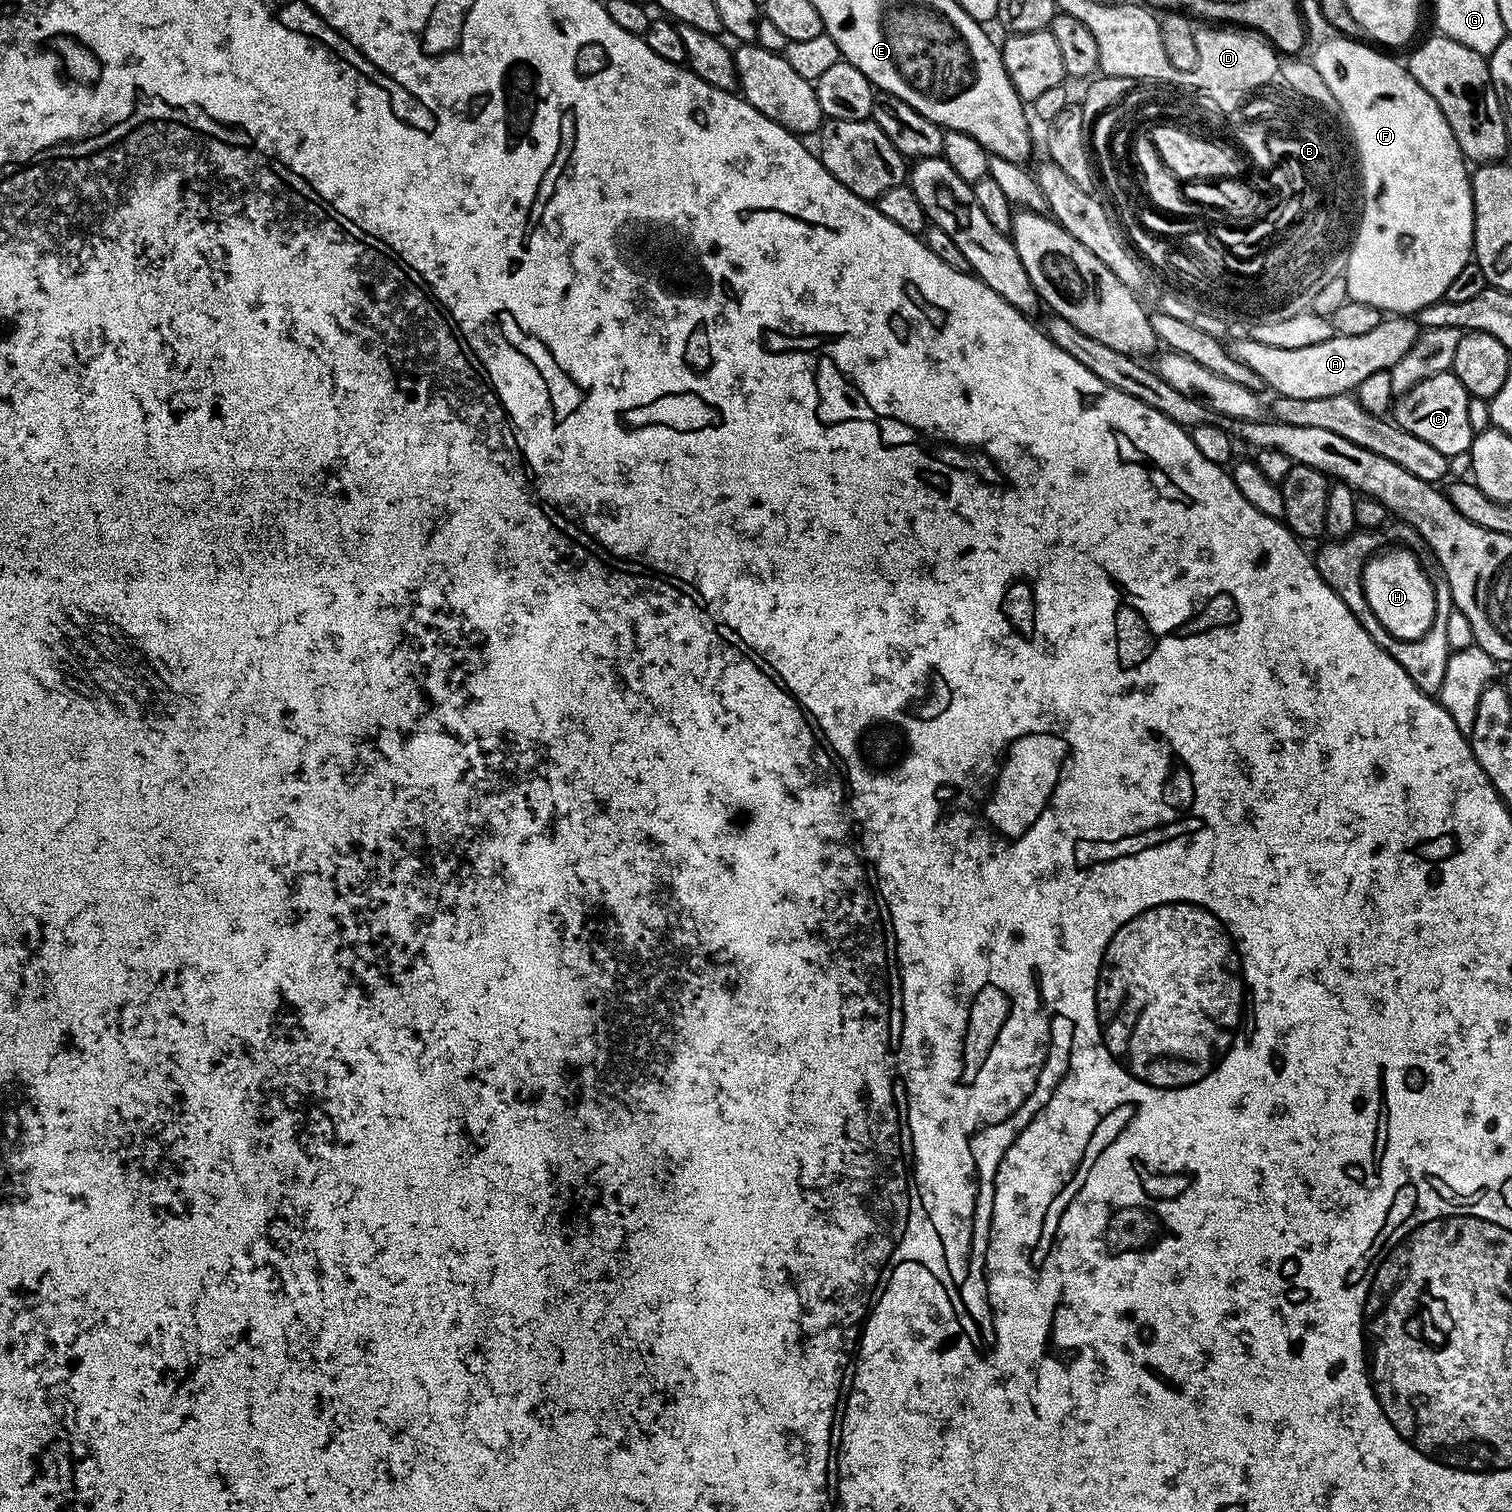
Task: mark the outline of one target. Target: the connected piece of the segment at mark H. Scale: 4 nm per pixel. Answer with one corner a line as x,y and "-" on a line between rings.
1405,547
1395,548
1367,560
1362,572
1363,592
1372,612
1389,634
1400,640
1417,640
1433,624
1434,590
1419,557

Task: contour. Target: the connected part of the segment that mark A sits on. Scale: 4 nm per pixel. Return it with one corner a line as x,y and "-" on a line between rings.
1392,314
1384,323
1374,326
1370,334
1362,334
1352,340
1333,338
1318,342
1313,348
1298,350
1278,350
1265,348
1262,342
1244,338
1230,348
1238,362
1256,371
1269,389
1278,390
1282,396
1333,396
1356,390
1360,380
1369,378
1376,371
1389,371
1400,356
1412,347
1418,335
1415,319
1404,314

